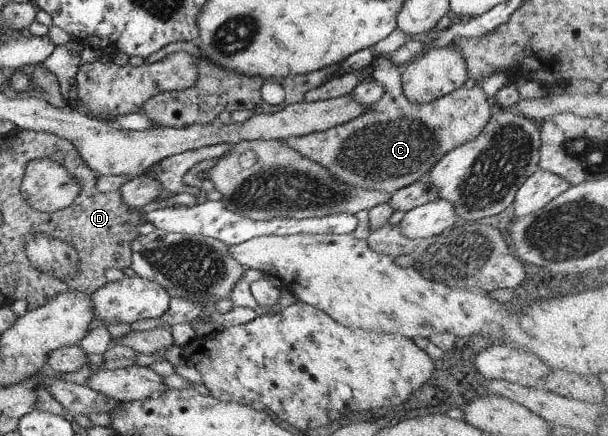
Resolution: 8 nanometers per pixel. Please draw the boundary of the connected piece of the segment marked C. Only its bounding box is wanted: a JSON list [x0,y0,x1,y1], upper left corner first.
[285,57,494,194]

